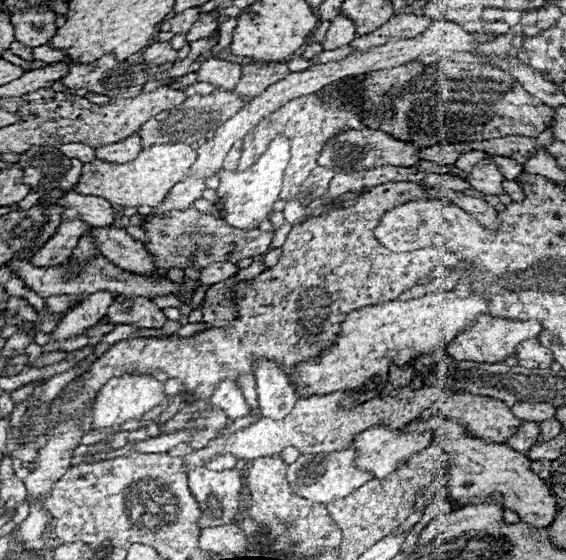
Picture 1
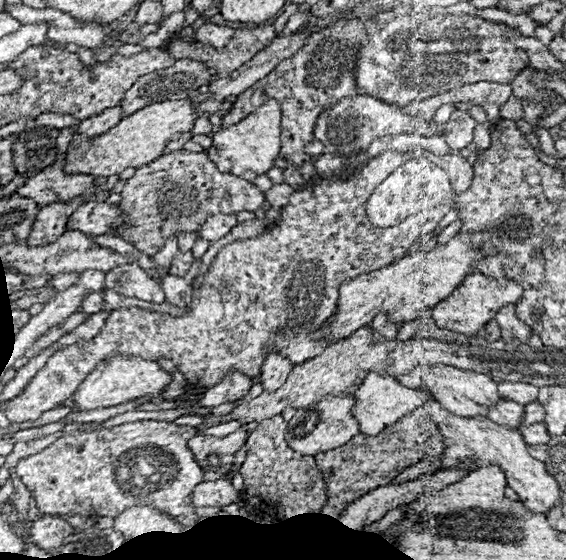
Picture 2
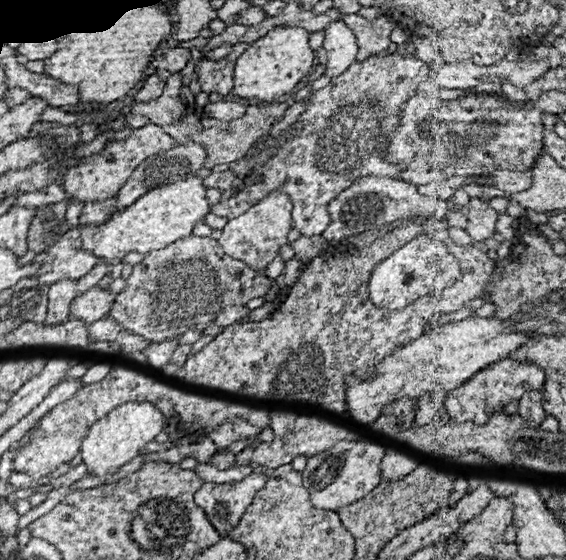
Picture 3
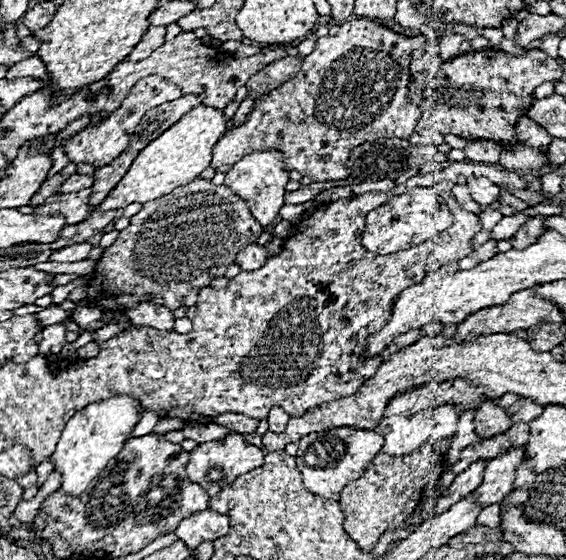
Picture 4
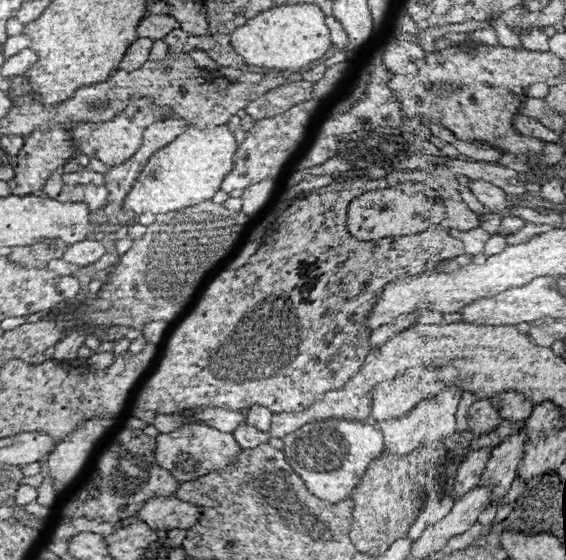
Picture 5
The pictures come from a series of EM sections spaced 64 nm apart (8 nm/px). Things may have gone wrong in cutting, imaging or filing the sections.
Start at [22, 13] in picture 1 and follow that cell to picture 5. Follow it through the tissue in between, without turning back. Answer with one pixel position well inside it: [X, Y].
[31, 11]

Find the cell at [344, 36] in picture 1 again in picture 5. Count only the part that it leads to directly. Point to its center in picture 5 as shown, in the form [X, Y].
[351, 10]

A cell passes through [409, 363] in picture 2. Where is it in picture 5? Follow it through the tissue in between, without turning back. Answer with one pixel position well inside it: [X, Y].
[501, 360]

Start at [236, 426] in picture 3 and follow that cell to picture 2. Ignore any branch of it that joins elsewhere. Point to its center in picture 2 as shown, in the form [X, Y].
[233, 388]

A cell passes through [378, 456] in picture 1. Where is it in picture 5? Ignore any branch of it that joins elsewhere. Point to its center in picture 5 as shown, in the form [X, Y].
[434, 418]

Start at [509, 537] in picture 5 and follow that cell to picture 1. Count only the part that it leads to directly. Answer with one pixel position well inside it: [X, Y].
[482, 470]

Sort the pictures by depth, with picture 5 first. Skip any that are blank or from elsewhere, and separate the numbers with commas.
5, 4, 3, 2, 1

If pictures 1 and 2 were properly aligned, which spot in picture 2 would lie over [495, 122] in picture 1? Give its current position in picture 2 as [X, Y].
[467, 73]

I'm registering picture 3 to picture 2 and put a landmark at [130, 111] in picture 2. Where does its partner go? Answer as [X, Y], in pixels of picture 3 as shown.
[138, 193]

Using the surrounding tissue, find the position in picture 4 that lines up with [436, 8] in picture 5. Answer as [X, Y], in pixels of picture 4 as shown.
[457, 17]

